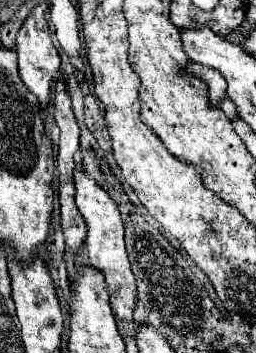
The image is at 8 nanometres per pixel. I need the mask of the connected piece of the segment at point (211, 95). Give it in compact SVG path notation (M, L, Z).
M190 62L188 70L194 76L198 76L198 78L204 80L204 84L208 88L208 104L212 104L212 106L218 108L220 102L226 98L226 80L224 80L224 76L218 70L214 70L210 66L202 66L198 62Z

